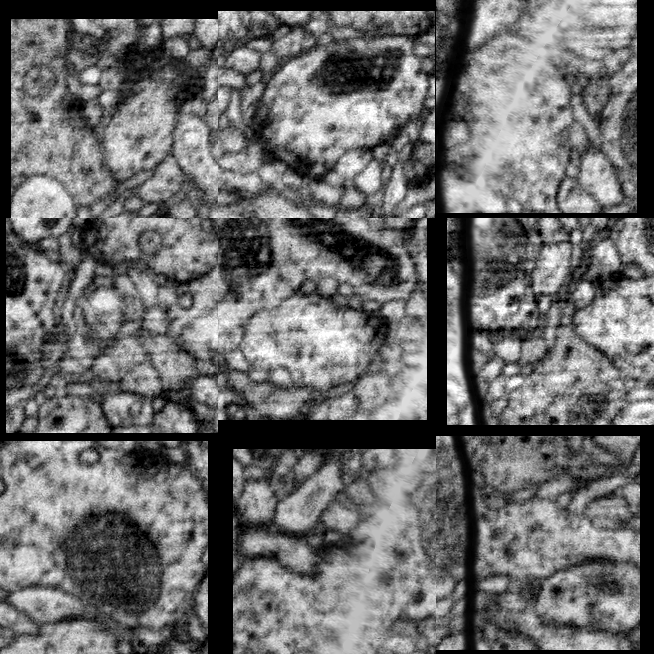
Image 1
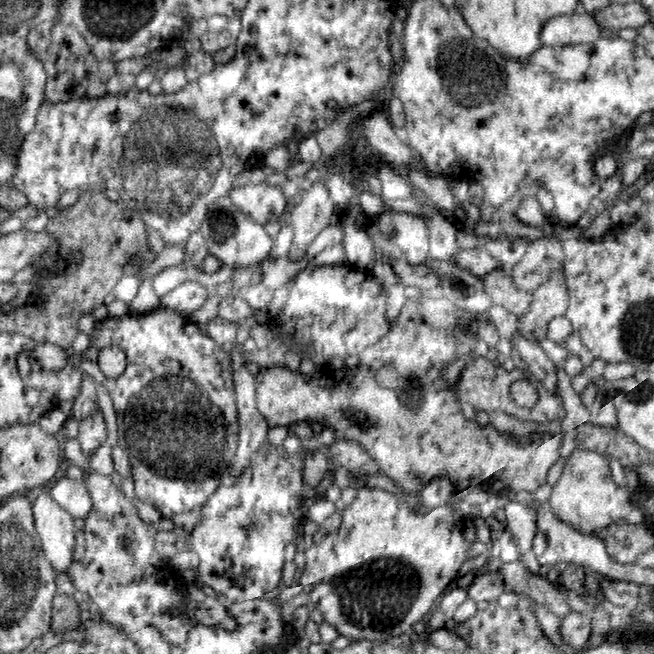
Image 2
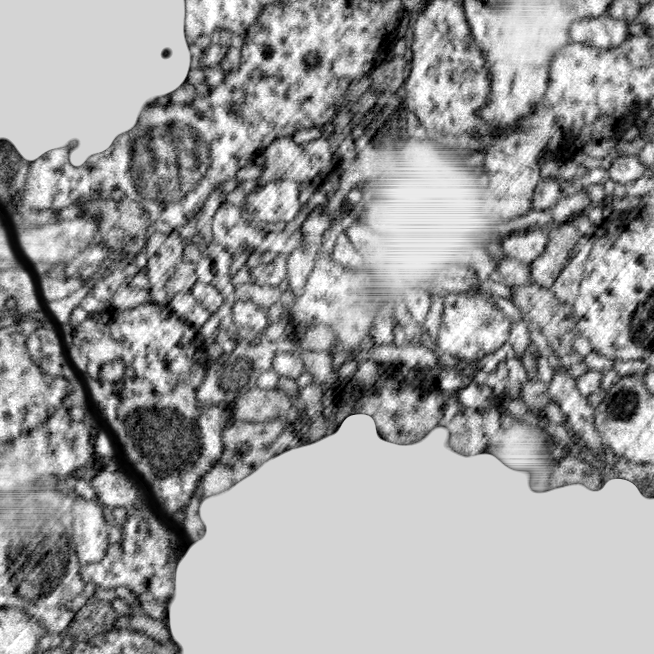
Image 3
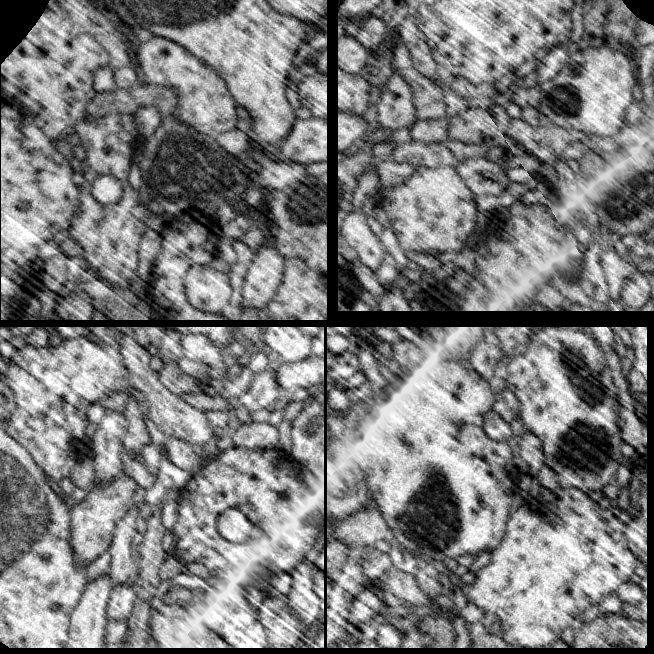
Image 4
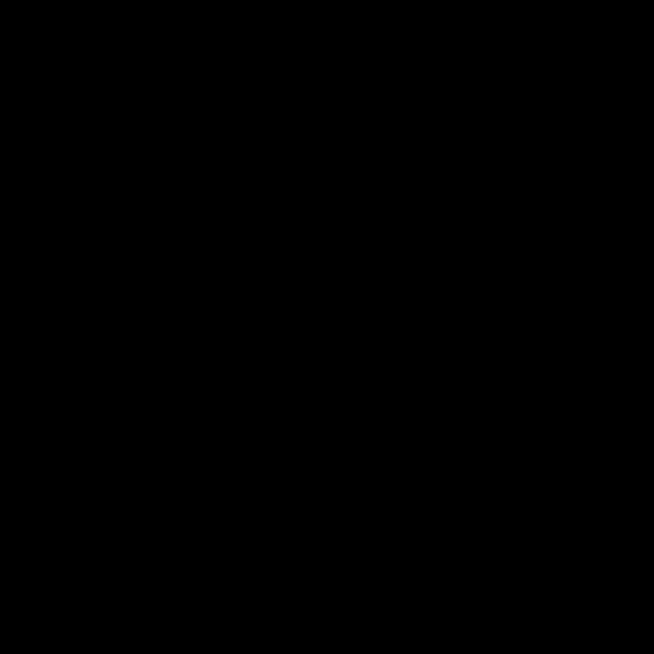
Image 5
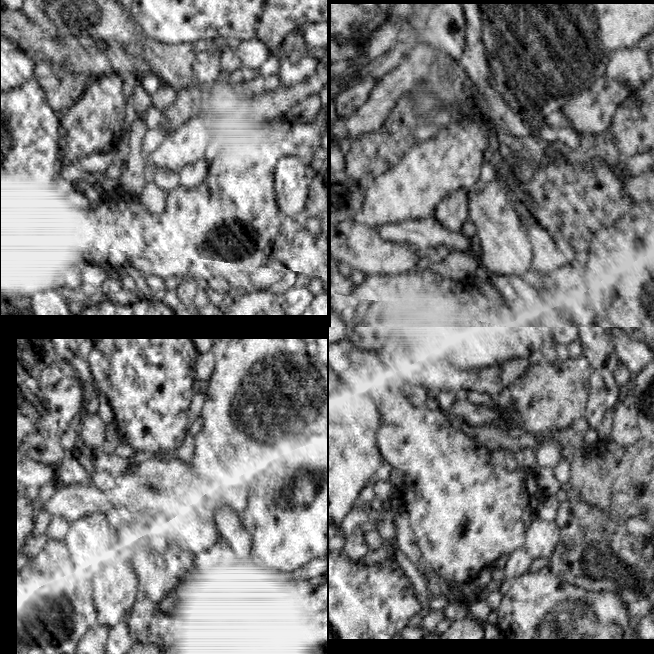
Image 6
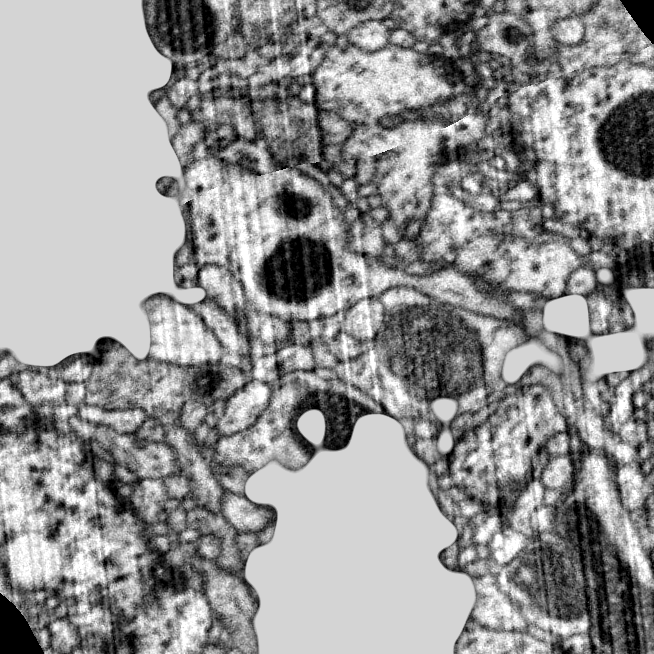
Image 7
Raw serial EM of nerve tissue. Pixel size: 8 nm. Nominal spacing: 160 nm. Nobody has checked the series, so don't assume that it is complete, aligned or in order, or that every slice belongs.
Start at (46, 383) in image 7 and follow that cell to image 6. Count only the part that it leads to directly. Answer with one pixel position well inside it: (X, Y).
(222, 232)

